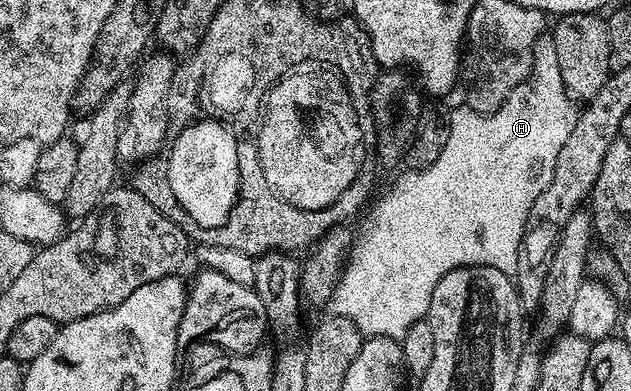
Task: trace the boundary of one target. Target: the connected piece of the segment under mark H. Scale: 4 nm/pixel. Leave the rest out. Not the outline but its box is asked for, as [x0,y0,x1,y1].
[328,33,579,341]

